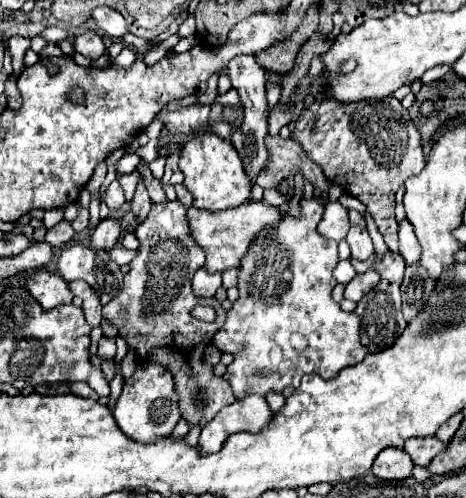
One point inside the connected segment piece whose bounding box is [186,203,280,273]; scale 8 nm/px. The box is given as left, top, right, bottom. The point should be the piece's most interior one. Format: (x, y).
(225, 236)

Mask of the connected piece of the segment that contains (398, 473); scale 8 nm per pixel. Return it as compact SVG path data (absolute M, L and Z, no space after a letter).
M390 447L388 451L382 451L376 457L376 463L372 465L372 473L380 479L406 479L412 471L412 461L404 451L396 451L396 447Z

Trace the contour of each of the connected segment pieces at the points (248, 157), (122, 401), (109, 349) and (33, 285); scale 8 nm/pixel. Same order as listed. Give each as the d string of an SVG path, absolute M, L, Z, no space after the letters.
M238 55L234 57L230 63L228 63L228 71L230 71L230 81L232 81L232 87L240 93L242 97L242 103L244 103L244 121L242 125L238 127L238 131L232 135L232 145L236 147L240 159L242 159L242 165L244 165L244 171L250 175L252 181L256 181L256 175L266 167L266 161L268 161L268 151L266 151L266 145L264 145L264 137L268 135L268 103L266 103L266 71L256 65L256 59L254 55Z
M138 363L132 377L124 381L122 395L114 405L114 419L130 439L140 443L152 443L170 435L180 419L172 373L164 371L164 367L156 367L156 363Z
M102 335L100 343L98 343L98 355L112 359L114 353L116 353L116 343L114 343L114 339L108 339L106 335Z
M38 269L36 273L32 273L26 281L26 287L28 287L30 295L44 309L54 309L56 305L72 303L72 297L74 297L68 289L68 283L60 275L50 273L46 269Z

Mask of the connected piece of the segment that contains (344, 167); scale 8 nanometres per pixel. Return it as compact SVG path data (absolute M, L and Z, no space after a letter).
M396 97L388 99L364 99L364 103L332 103L332 99L316 99L308 109L304 109L296 121L292 137L302 145L306 155L316 161L330 183L340 185L348 195L360 199L366 209L372 213L380 233L390 251L398 251L398 223L394 217L394 193L404 185L412 175L418 175L424 169L424 153L420 131L412 123L408 111Z

